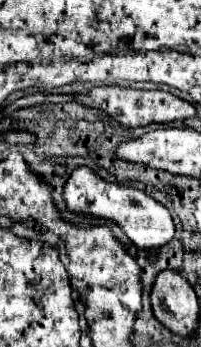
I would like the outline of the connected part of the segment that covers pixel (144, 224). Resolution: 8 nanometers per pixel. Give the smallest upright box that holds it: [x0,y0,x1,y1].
[65,166,175,248]

